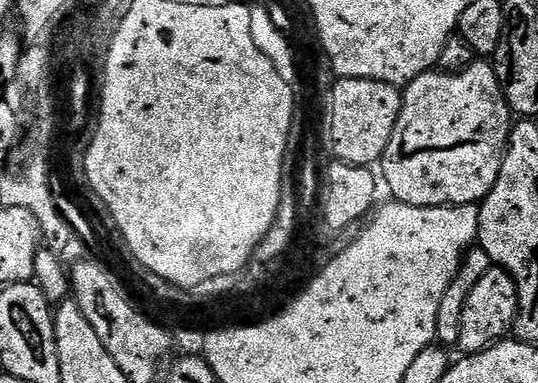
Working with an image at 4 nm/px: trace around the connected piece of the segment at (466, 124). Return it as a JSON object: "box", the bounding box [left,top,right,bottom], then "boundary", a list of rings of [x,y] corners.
{"box":[379,59,511,207],"boundary":[[[485,59],[474,61],[474,65],[467,66],[462,73],[437,73],[438,71],[430,71],[419,75],[409,82],[408,85],[404,86],[399,119],[395,123],[395,131],[387,143],[385,154],[381,156],[379,162],[380,176],[383,178],[384,184],[385,181],[389,184],[389,189],[393,192],[391,194],[392,200],[402,201],[405,205],[414,205],[415,207],[439,207],[440,205],[468,205],[473,207],[484,201],[485,196],[491,191],[491,187],[495,187],[495,179],[499,179],[499,171],[503,167],[505,149],[509,146],[509,130],[511,128],[509,117],[511,118],[511,110],[501,90],[496,68]]]}

